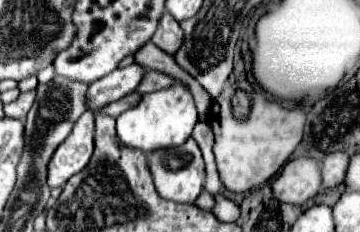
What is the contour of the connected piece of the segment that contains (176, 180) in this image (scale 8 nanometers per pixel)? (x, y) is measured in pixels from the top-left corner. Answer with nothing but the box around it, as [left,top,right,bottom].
[146,138,206,202]

